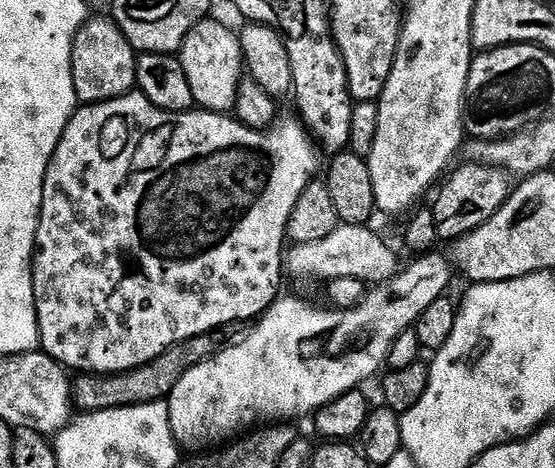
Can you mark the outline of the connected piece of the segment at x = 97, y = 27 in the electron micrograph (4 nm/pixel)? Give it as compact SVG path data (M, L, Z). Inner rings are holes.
M103 16L88 19L77 34L73 46L73 80L80 105L104 104L119 96L126 96L136 87L139 61L135 48L127 40L114 19Z

